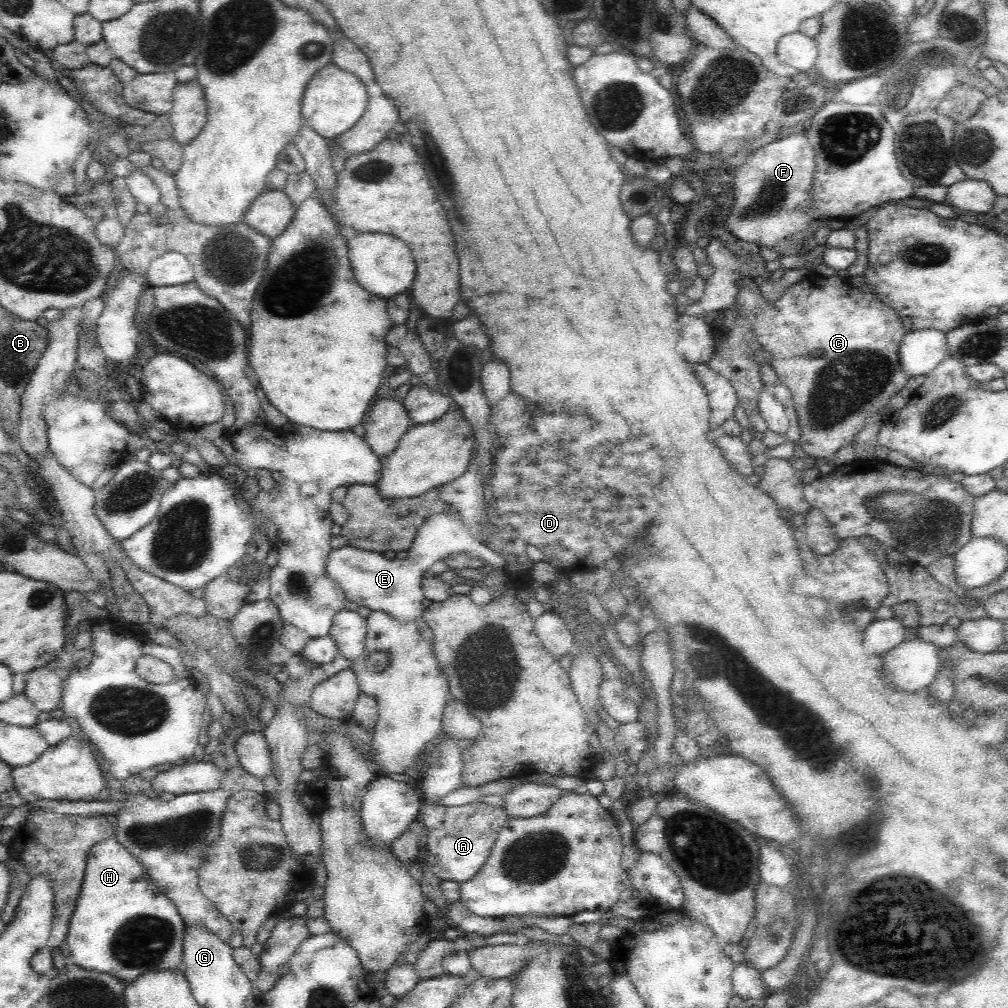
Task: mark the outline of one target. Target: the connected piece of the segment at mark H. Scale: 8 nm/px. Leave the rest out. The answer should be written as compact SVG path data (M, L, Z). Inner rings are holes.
M115 835L92 845L87 854L84 882L65 940L70 949L69 962L86 970L98 970L118 976L122 982L132 982L152 970L176 970L183 966L186 927L175 904L151 882L140 861L118 842Z

